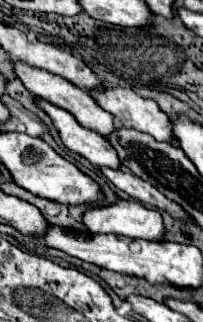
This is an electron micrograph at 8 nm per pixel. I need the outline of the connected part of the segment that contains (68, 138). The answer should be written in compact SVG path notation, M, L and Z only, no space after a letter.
M38 100L38 106L50 114L54 126L60 132L64 146L68 146L70 150L88 158L94 166L106 166L106 168L114 168L114 170L122 168L122 160L118 158L116 150L110 146L110 142L104 136L100 136L88 128L82 128L72 114L68 114L66 110L62 110L46 100Z

